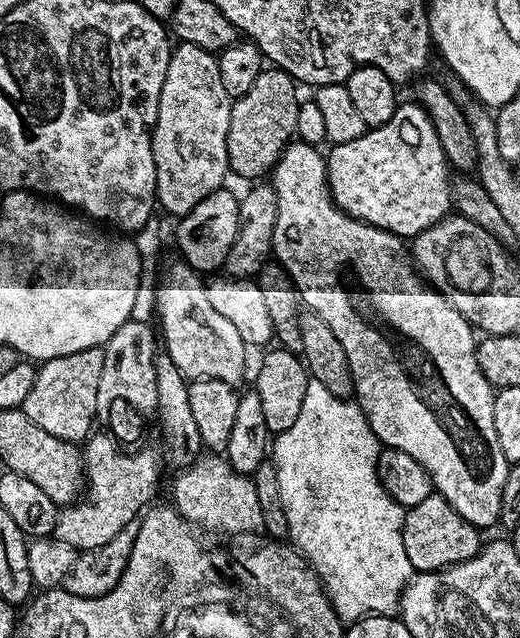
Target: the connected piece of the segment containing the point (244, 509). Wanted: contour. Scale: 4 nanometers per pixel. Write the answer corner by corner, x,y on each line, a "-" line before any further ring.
205,452
178,474
181,475
173,482
171,502
194,527
218,530
225,536
256,534
262,529
263,512
259,508
259,496
255,496
253,479
239,473
228,458
217,452

